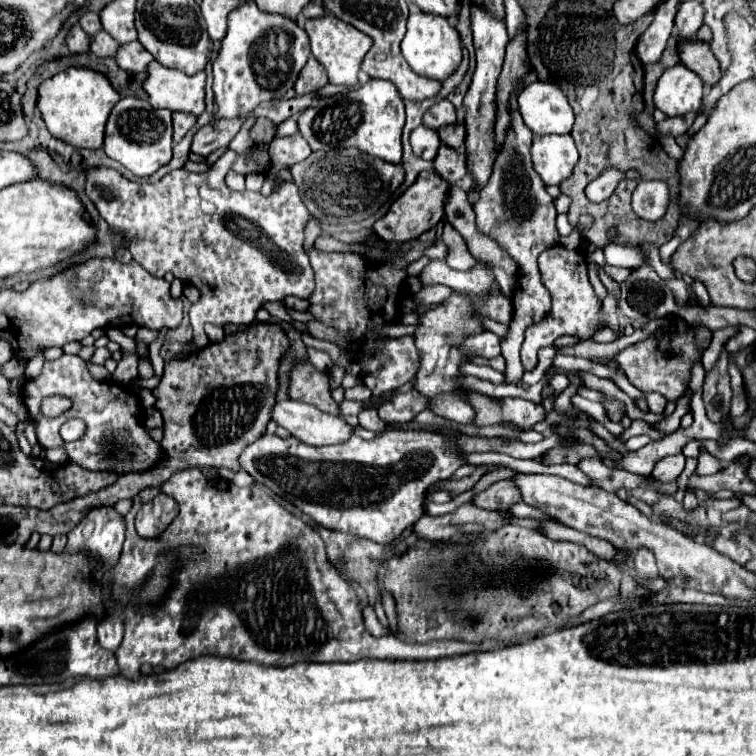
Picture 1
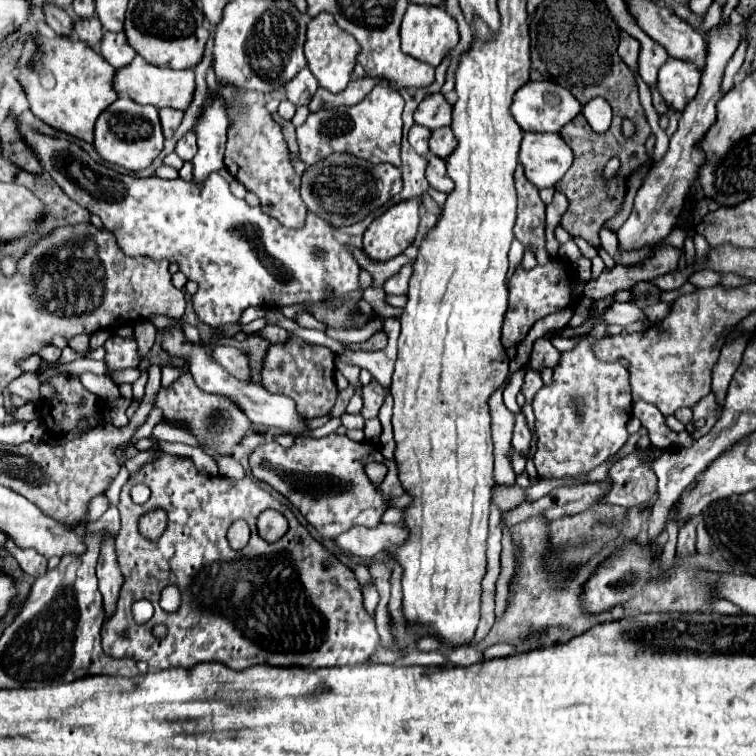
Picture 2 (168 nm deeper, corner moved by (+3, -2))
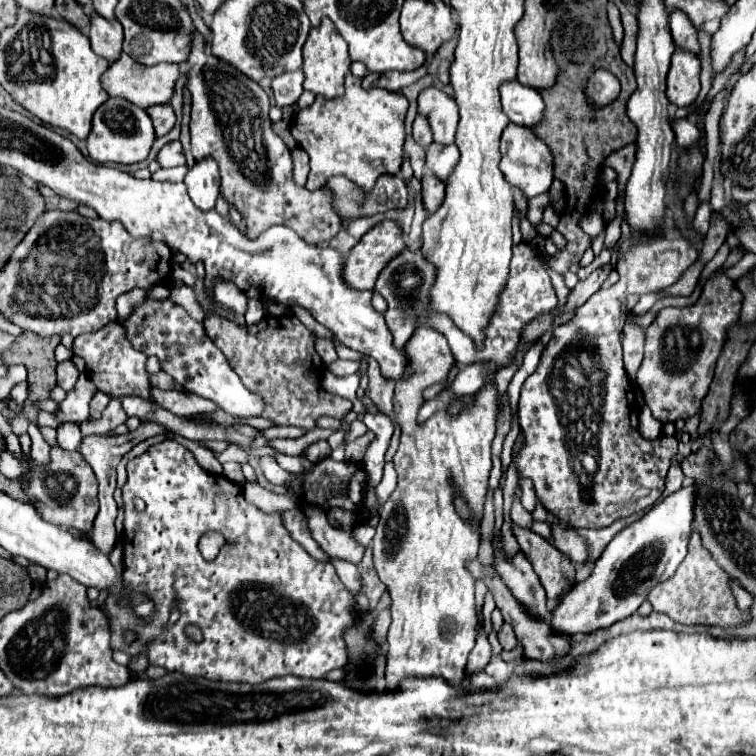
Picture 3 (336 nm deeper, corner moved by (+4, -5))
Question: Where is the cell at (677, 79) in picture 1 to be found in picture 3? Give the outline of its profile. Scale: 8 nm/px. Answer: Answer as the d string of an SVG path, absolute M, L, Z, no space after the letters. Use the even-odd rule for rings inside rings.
M678 49L672 55L668 71L666 95L676 107L686 107L696 101L700 93L700 61L694 53Z

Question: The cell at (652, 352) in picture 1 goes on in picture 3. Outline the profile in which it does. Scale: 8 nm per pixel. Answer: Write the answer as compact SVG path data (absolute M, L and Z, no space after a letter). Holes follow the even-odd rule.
M718 269L706 281L700 299L694 305L682 309L666 307L656 315L646 329L644 361L636 379L654 419L674 423L676 419L688 419L700 413L700 403L714 377L716 359L722 351L728 327L736 323L740 309L742 293L732 285L732 279L724 275L724 269Z

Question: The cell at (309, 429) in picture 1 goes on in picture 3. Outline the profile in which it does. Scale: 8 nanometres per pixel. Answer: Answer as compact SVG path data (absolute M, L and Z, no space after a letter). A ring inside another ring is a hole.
M146 297L136 305L126 321L122 321L126 337L136 351L146 353L146 357L158 357L162 371L172 375L186 391L196 393L214 401L220 409L240 417L258 417L264 409L262 399L254 397L240 381L236 371L230 367L222 351L206 335L202 323L194 321L180 305L170 299Z

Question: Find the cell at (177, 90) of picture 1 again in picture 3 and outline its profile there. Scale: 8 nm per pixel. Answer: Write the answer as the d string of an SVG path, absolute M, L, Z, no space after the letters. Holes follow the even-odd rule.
M122 51L122 55L110 63L110 67L102 75L102 87L108 91L110 97L124 97L130 103L146 109L150 105L158 103L168 103L172 93L174 93L174 83L178 79L178 65L170 63L158 63L154 67L146 67L134 59L130 59L128 53Z

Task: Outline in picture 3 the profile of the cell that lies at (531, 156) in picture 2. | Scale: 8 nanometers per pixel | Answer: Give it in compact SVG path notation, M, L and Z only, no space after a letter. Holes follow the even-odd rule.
M508 123L508 127L502 131L500 151L502 151L502 163L500 163L502 175L506 177L506 181L512 187L520 189L526 199L546 193L550 189L552 179L554 179L550 149L546 149L546 145L542 145L542 141L538 141L538 137L534 137L534 131L530 127Z

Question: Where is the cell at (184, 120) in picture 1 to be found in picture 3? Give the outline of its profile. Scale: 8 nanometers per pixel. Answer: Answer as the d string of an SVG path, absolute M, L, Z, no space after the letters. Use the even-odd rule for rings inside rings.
M168 103L152 105L152 107L146 109L146 113L150 115L150 119L154 123L154 131L156 131L158 137L166 135L174 127L174 123L176 123L176 115L174 115L174 111L172 111L172 107Z

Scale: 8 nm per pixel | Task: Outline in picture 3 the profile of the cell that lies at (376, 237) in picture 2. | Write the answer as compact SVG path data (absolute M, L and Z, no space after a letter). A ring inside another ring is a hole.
M394 221L378 223L350 249L342 267L344 283L356 291L372 291L378 273L402 245L404 235Z

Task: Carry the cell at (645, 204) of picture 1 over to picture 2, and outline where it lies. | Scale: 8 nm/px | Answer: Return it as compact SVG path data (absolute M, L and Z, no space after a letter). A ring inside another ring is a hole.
M725 24L725 26L715 26L707 34L707 38L705 38L705 42L707 42L707 66L705 66L703 76L701 76L699 94L697 94L697 98L691 100L687 110L683 110L681 120L679 120L679 128L671 136L671 144L669 144L667 154L663 156L663 160L655 162L653 168L649 170L647 178L643 180L641 188L637 190L631 216L617 230L619 244L623 246L623 250L635 250L635 248L641 248L645 244L653 244L653 242L669 236L671 230L677 226L677 216L683 208L685 196L687 196L691 184L697 178L699 166L703 164L703 150L699 148L699 142L705 136L705 130L715 122L715 104L721 98L721 92L719 92L721 76L723 76L725 64L729 62L735 48L739 46L739 40L741 40L739 30L741 30L739 26Z

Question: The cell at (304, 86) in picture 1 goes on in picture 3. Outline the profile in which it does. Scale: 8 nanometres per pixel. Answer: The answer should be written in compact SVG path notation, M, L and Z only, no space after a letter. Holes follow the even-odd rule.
M300 69L298 71L286 71L278 77L274 77L272 79L272 91L274 91L276 107L294 105L304 91L302 81L304 81L304 73Z

